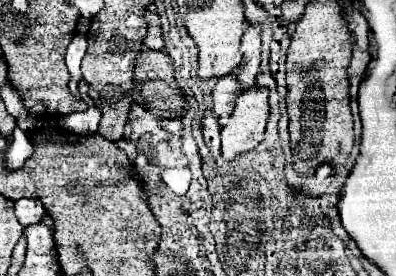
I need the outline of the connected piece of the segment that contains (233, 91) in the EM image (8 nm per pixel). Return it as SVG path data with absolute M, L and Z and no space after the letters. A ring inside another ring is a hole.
M227 75L225 79L219 79L211 97L213 97L213 115L219 119L225 119L233 107L235 107L235 99L239 97L241 87L237 87L237 81L233 79L233 75Z

